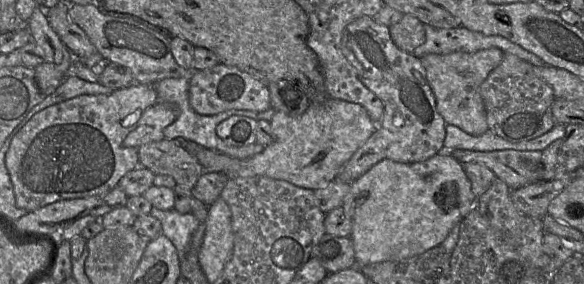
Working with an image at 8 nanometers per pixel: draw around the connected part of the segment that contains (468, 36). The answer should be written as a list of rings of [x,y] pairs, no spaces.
[[[424,24],[425,42],[412,55],[421,59],[427,54],[474,53],[499,48],[503,53],[514,54],[533,66],[546,66],[541,58],[502,36],[487,36],[459,26],[454,29],[435,28]]]

